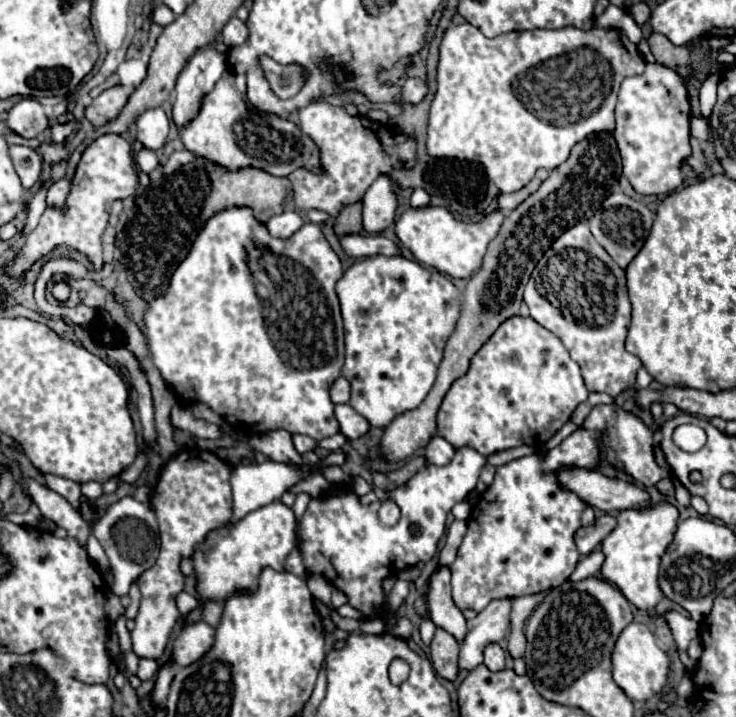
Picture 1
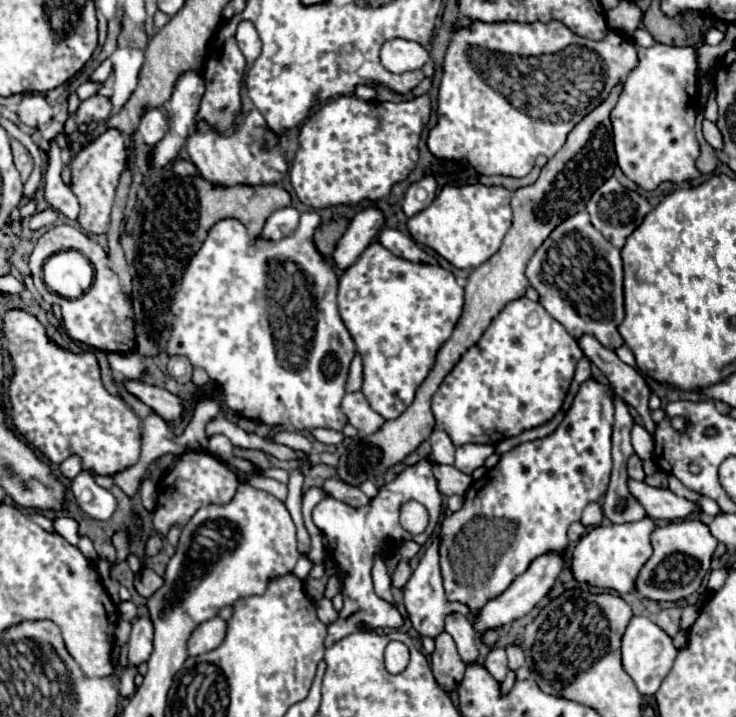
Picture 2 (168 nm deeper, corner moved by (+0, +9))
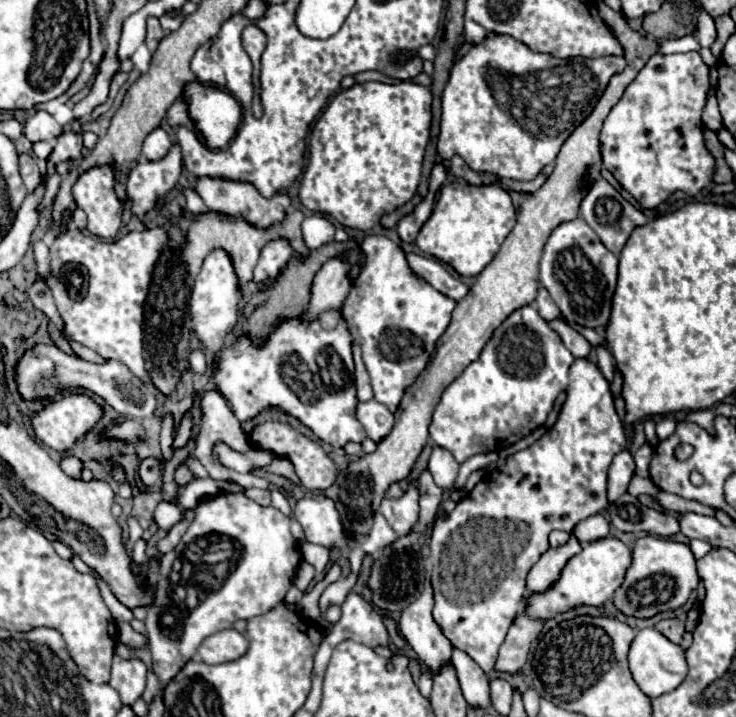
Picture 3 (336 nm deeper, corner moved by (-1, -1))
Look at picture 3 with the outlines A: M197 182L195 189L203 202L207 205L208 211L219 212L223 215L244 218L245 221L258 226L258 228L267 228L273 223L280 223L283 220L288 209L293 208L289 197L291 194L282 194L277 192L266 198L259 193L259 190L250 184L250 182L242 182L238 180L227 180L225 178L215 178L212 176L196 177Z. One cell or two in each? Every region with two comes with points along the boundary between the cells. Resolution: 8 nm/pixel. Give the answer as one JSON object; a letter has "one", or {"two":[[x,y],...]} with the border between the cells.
{"A":"one"}

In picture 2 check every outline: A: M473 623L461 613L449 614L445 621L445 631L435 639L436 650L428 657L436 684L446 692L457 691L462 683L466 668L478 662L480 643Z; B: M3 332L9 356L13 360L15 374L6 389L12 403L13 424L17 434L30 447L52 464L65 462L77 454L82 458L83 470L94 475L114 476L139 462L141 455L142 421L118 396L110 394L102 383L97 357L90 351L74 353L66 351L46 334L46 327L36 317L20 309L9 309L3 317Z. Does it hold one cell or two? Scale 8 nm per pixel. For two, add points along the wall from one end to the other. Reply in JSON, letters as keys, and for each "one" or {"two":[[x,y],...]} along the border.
{"A":{"two":[[444,631],[451,637],[459,656],[467,666]]},"B":"one"}

